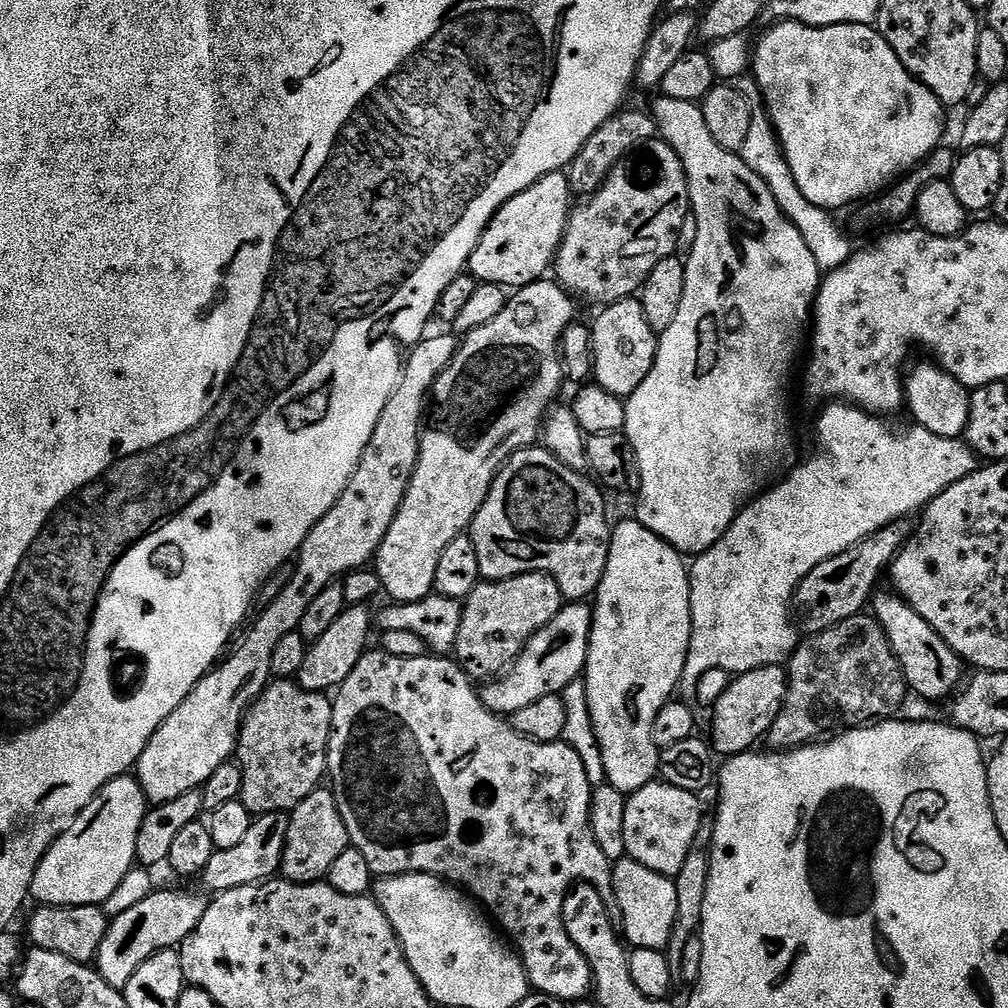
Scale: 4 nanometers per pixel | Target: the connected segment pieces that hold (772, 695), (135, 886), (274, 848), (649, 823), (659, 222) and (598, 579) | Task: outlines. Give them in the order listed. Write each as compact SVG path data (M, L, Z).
M775 664L762 666L758 670L739 673L732 684L718 698L718 702L710 710L712 716L712 736L710 747L717 757L731 758L743 752L753 751L756 744L767 737L774 726L788 693L788 669Z
M199 788L181 794L179 798L170 798L170 802L153 804L149 807L148 813L142 818L142 826L138 830L136 864L139 866L134 866L129 870L126 878L122 878L122 882L118 882L114 894L110 894L110 898L106 898L102 905L104 913L109 918L118 914L126 914L126 910L138 906L138 902L143 902L154 891L152 876L144 868L156 868L159 864L167 865L170 849L173 847L173 841L177 839L177 835L190 823L199 821L205 812L204 793Z
M271 812L265 816L255 817L250 831L243 836L242 842L238 842L238 846L231 850L215 851L210 858L202 875L202 881L209 888L207 891L219 894L226 890L234 890L238 886L262 884L265 880L273 879L278 872L274 862L279 861L280 855L284 853L284 839L287 833L288 816L285 813Z
M659 778L631 793L627 797L624 819L627 859L642 862L642 866L663 876L676 877L686 863L686 856L694 848L694 838L700 829L700 800L697 793L678 790L678 786L665 784Z
M659 138L646 142L635 149L627 158L620 160L618 166L614 166L614 170L610 170L610 174L606 178L606 182L598 189L587 202L575 209L568 218L568 225L564 231L564 240L560 244L560 248L556 251L554 261L554 276L561 288L565 288L569 296L577 301L589 300L592 304L600 304L599 306L607 306L609 304L617 304L619 300L626 300L635 297L643 288L646 278L650 274L650 270L654 270L654 266L658 266L658 262L662 262L662 258L673 255L677 251L680 242L680 231L682 224L690 213L690 201L688 198L688 179L684 173L682 162L678 158L678 154L674 154L674 150L664 140Z
M543 446L515 452L494 478L486 494L486 502L482 502L478 514L472 519L470 535L474 550L478 550L481 577L485 581L505 580L541 572L558 582L565 601L587 601L602 582L612 541L613 525L608 524L608 508L604 505L603 494L601 485L595 479L584 472L575 472Z

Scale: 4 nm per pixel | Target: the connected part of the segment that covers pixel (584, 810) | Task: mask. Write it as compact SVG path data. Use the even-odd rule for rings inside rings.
M383 650L372 651L365 651L358 666L350 670L350 678L346 678L346 682L340 684L332 700L332 733L328 739L326 776L329 781L332 779L330 790L338 802L342 822L346 822L351 847L362 850L373 877L387 878L405 876L408 872L421 872L436 876L440 880L448 881L449 884L455 884L461 890L466 890L467 895L482 905L483 911L499 925L503 935L514 945L515 951L524 964L533 993L549 996L561 1002L584 1000L587 996L589 999L594 988L590 962L586 962L582 950L578 950L570 934L566 934L566 926L562 922L562 902L574 884L594 882L598 894L602 894L602 902L606 902L610 922L618 926L622 925L622 910L618 906L618 898L614 894L612 885L613 861L608 860L606 854L602 854L590 826L593 787L586 776L582 758L571 746L563 742L540 744L536 740L527 740L522 734L515 732L505 717L488 710L481 693L477 689L476 692L472 689L473 681L455 659L444 654L425 654L418 658L394 658L389 652Z

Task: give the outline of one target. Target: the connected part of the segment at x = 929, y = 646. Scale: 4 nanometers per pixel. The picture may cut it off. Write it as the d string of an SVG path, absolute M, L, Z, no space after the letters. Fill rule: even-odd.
M880 590L873 595L870 601L870 612L882 626L902 666L902 674L909 689L915 695L917 692L924 700L951 697L957 691L961 681L965 679L964 661L958 654L954 654L954 650L950 650L950 646L946 646L944 639L933 630L930 622L926 622L926 618L922 618L922 614L915 612L895 591L887 591Z

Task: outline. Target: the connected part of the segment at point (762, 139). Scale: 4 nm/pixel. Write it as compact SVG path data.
M753 107L750 131L746 134L746 142L742 142L738 154L746 162L746 166L750 166L750 170L754 170L754 174L758 174L758 178L762 178L766 186L770 186L770 194L774 194L786 219L796 227L798 234L802 234L802 238L806 238L806 246L810 246L810 254L814 254L814 262L818 262L821 273L827 274L835 268L841 268L852 256L854 245L848 241L847 234L832 221L833 213L829 209L814 206L814 202L810 202L806 194L798 190L798 182L794 182L794 174L780 148L780 140L776 136L771 118L768 117L767 108Z

